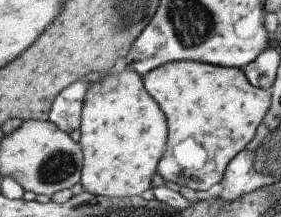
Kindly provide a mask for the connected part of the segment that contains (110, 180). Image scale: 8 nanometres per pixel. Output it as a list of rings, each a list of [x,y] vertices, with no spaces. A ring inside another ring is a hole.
[[[120,64],[98,83],[91,84],[91,90],[83,109],[81,125],[81,146],[85,155],[85,168],[81,177],[84,190],[94,195],[131,198],[152,189],[154,176],[168,147],[168,122],[160,104],[146,89],[144,76],[138,75],[132,67]]]

